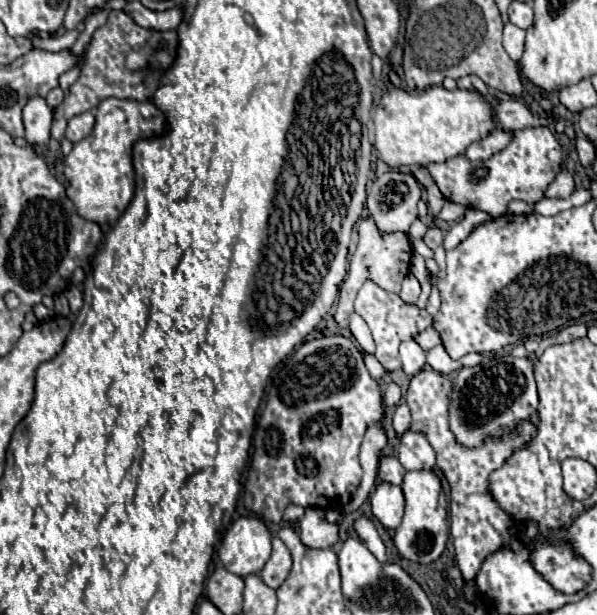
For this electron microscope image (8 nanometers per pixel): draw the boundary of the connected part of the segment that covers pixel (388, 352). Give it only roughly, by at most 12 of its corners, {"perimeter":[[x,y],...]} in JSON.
{"perimeter":[[365,282],[355,312],[387,372],[401,368],[399,344],[425,330],[427,310]]}

